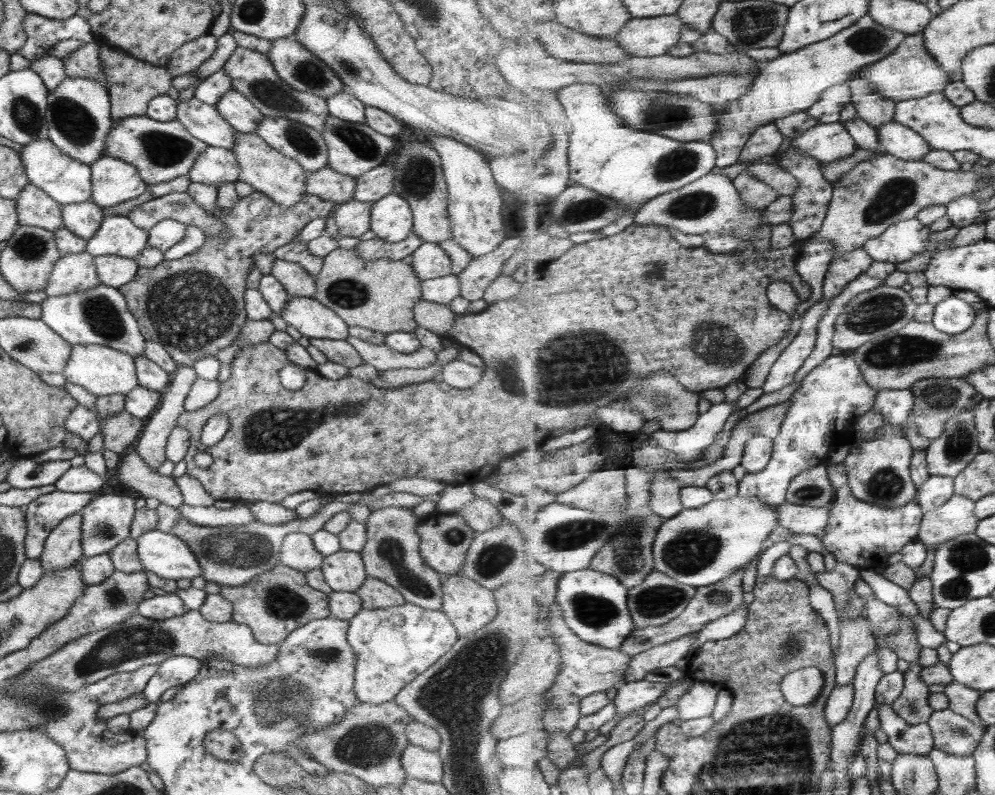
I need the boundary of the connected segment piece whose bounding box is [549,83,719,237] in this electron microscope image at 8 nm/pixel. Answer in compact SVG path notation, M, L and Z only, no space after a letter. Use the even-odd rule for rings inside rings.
M573 84L557 92L549 100L549 103L560 110L560 113L567 118L572 126L572 140L570 146L570 162L572 162L572 179L577 185L594 189L602 195L614 197L620 203L628 205L628 214L622 214L616 222L602 228L606 237L611 237L630 228L636 222L636 216L632 214L632 208L638 208L648 201L655 199L663 193L674 192L689 184L696 182L714 172L719 153L711 140L694 141L685 143L681 140L664 136L662 133L642 132L639 129L631 128L625 122L624 117L614 109L610 103L609 92L606 88L597 84Z

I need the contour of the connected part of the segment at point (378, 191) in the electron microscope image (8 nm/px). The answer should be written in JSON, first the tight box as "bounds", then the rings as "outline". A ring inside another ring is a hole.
{"bounds":[352,164,394,202],"outline":[[[384,164],[372,168],[356,178],[352,199],[358,202],[376,202],[393,192],[394,168],[392,164]]]}

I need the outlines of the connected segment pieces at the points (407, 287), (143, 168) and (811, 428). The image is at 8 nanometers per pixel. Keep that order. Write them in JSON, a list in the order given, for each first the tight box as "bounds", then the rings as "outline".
[{"bounds":[313,247,422,334],"outline":[[[340,247],[324,256],[323,267],[318,276],[315,276],[316,294],[313,298],[336,312],[350,326],[384,334],[390,332],[413,333],[417,328],[413,306],[422,299],[420,282],[421,278],[416,276],[412,265],[402,260],[362,259],[360,255],[356,255],[354,249]]]},{"bounds":[104,116,208,184],"outline":[[[128,116],[113,121],[108,135],[104,155],[123,160],[136,168],[146,184],[160,183],[178,176],[188,176],[196,157],[208,147],[208,144],[192,136],[176,120],[158,122],[148,116]]]},{"bounds":[740,352,880,505],"outline":[[[840,352],[818,366],[804,382],[804,386],[789,401],[793,404],[780,434],[775,438],[773,460],[764,471],[748,472],[740,483],[740,495],[760,495],[770,505],[786,503],[792,481],[822,465],[822,460],[828,456],[826,448],[830,448],[834,440],[832,434],[842,432],[852,418],[872,411],[880,392],[869,384],[854,354],[844,356]]]}]

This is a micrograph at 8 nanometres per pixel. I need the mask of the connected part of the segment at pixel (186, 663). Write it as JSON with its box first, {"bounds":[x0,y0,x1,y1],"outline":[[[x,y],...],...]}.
{"bounds":[143,656,200,703],"outline":[[[172,656],[158,666],[143,690],[146,702],[159,703],[160,696],[168,690],[190,682],[200,672],[200,661],[191,656]]]}

